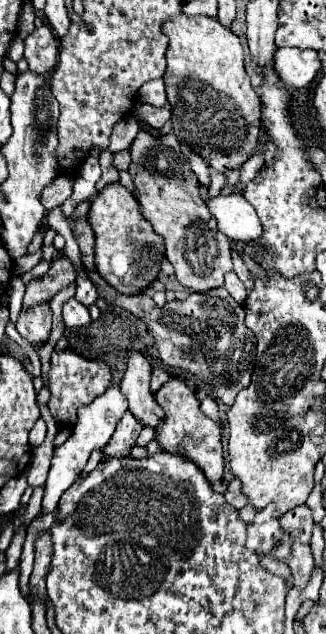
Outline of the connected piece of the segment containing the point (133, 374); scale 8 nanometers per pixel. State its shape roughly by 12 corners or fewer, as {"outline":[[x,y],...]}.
{"outline":[[128,352],[120,384],[128,410],[156,428],[164,412],[150,392],[152,364]]}

